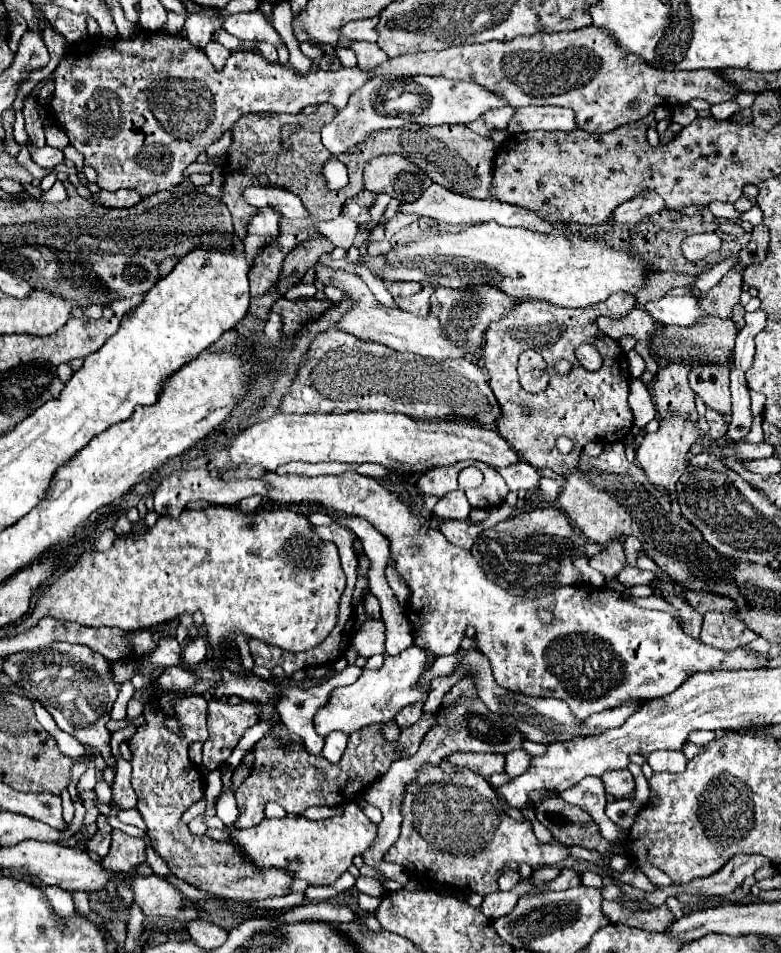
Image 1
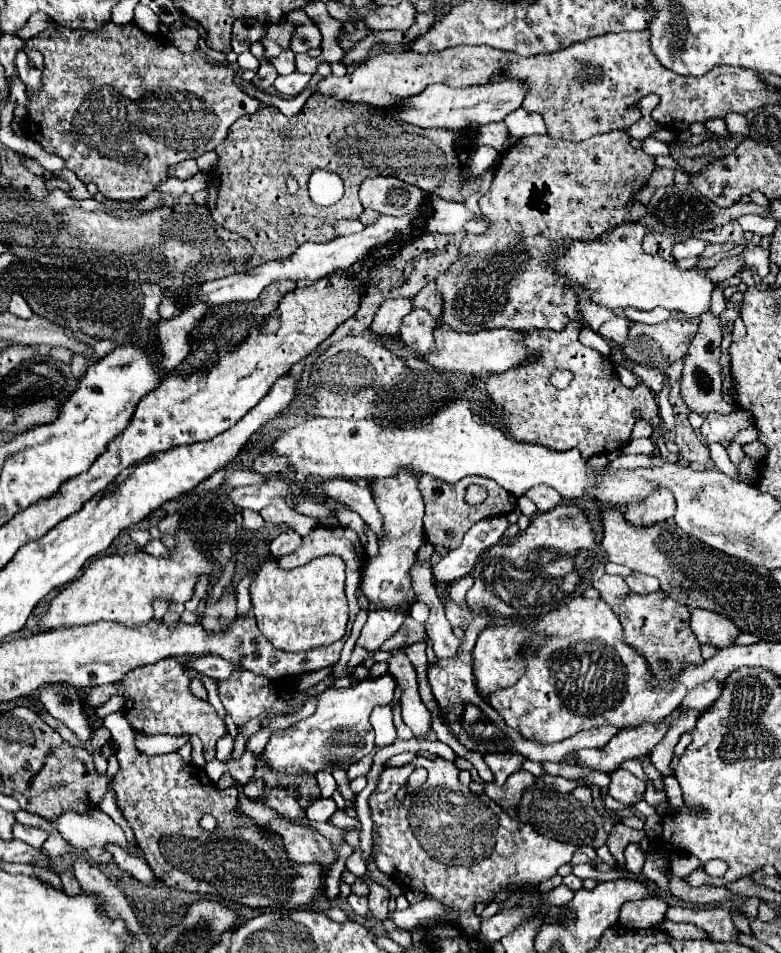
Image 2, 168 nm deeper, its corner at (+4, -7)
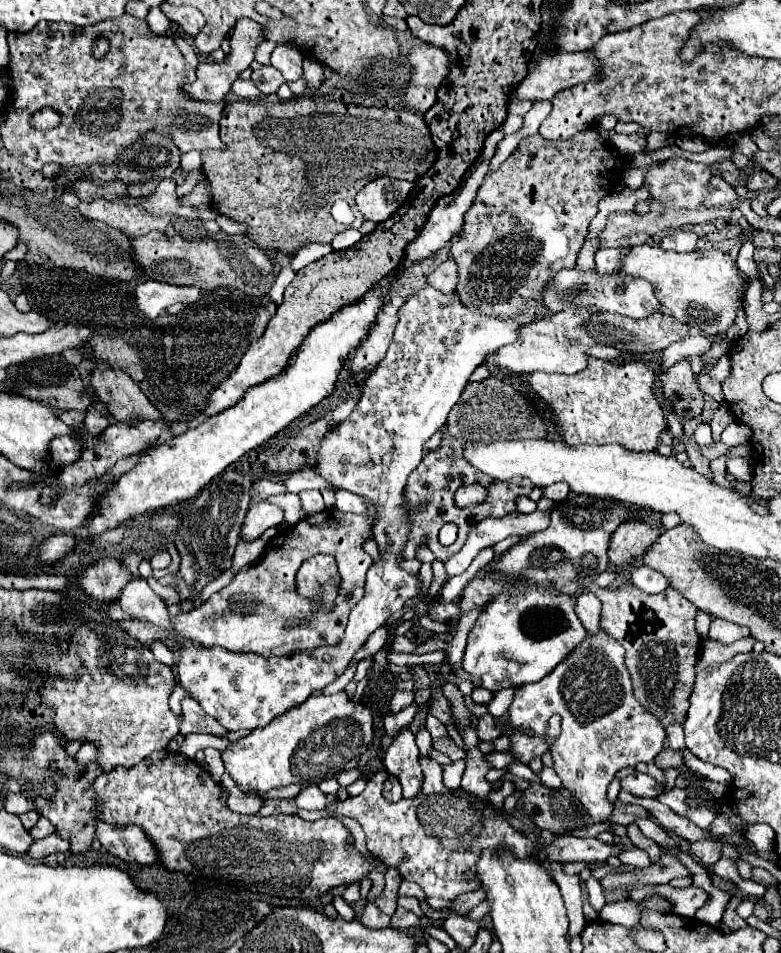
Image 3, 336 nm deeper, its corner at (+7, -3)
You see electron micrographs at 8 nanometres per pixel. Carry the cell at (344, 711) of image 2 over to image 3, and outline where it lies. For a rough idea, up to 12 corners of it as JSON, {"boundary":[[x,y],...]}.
{"boundary":[[312,695],[230,743],[244,791],[314,785],[358,765],[372,713]]}

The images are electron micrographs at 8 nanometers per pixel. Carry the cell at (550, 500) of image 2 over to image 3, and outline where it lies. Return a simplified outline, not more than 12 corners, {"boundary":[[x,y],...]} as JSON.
{"boundary":[[564,481],[544,487],[544,497],[562,501],[570,495]]}

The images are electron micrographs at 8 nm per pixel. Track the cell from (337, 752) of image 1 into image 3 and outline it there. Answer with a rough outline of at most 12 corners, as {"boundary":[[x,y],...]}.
{"boundary":[[334,897],[334,907],[344,921],[356,919],[354,909],[342,899]]}

